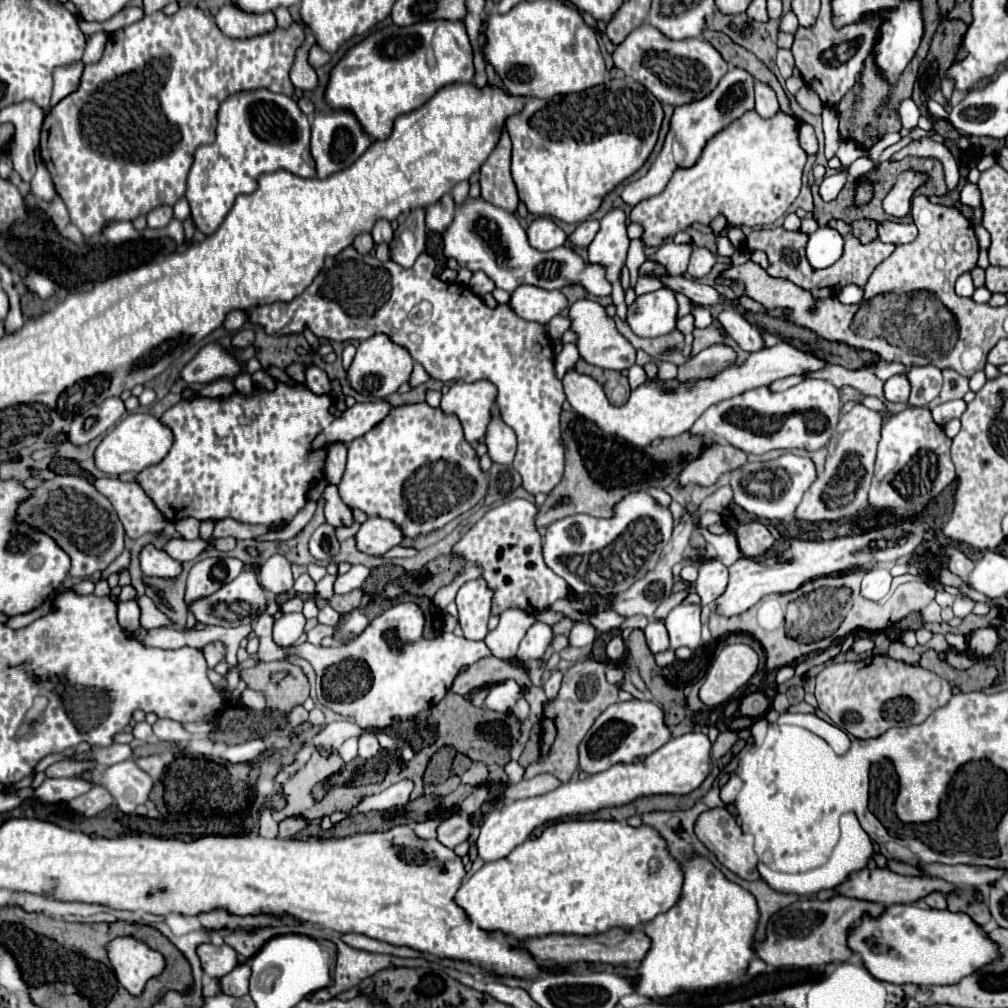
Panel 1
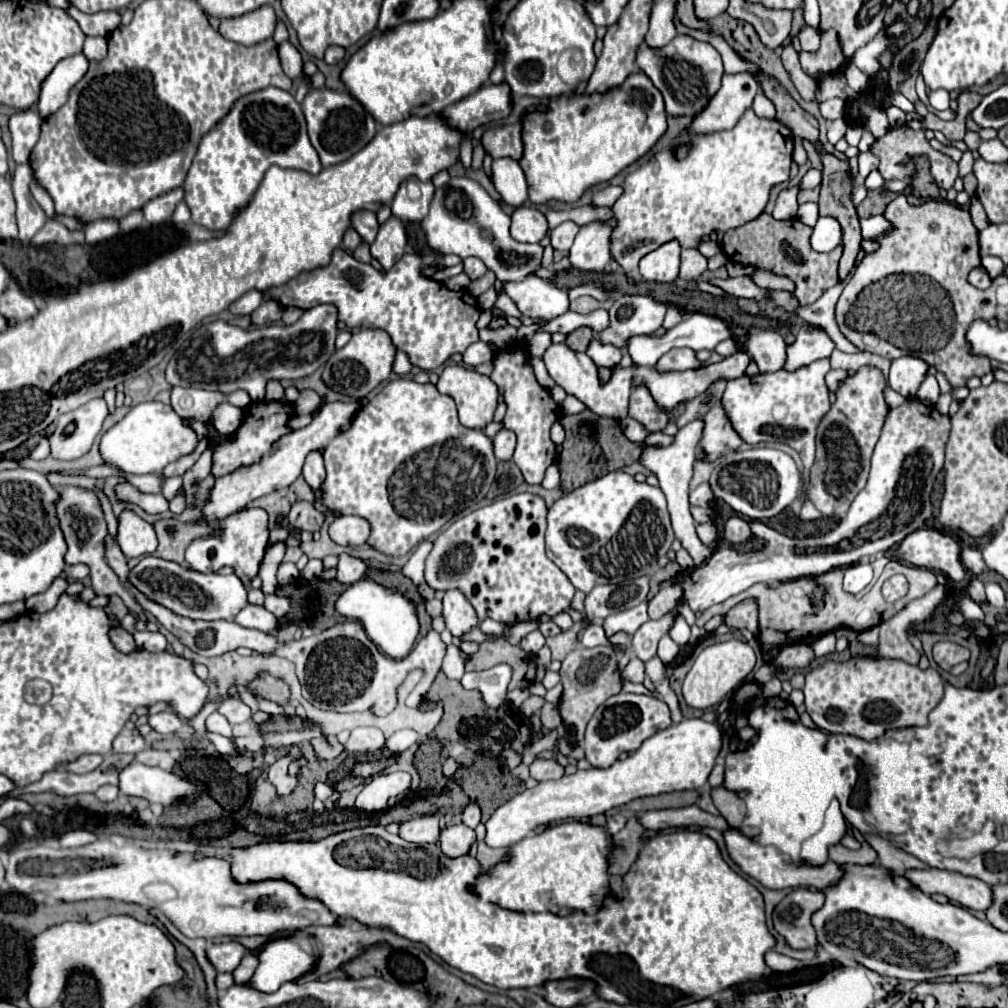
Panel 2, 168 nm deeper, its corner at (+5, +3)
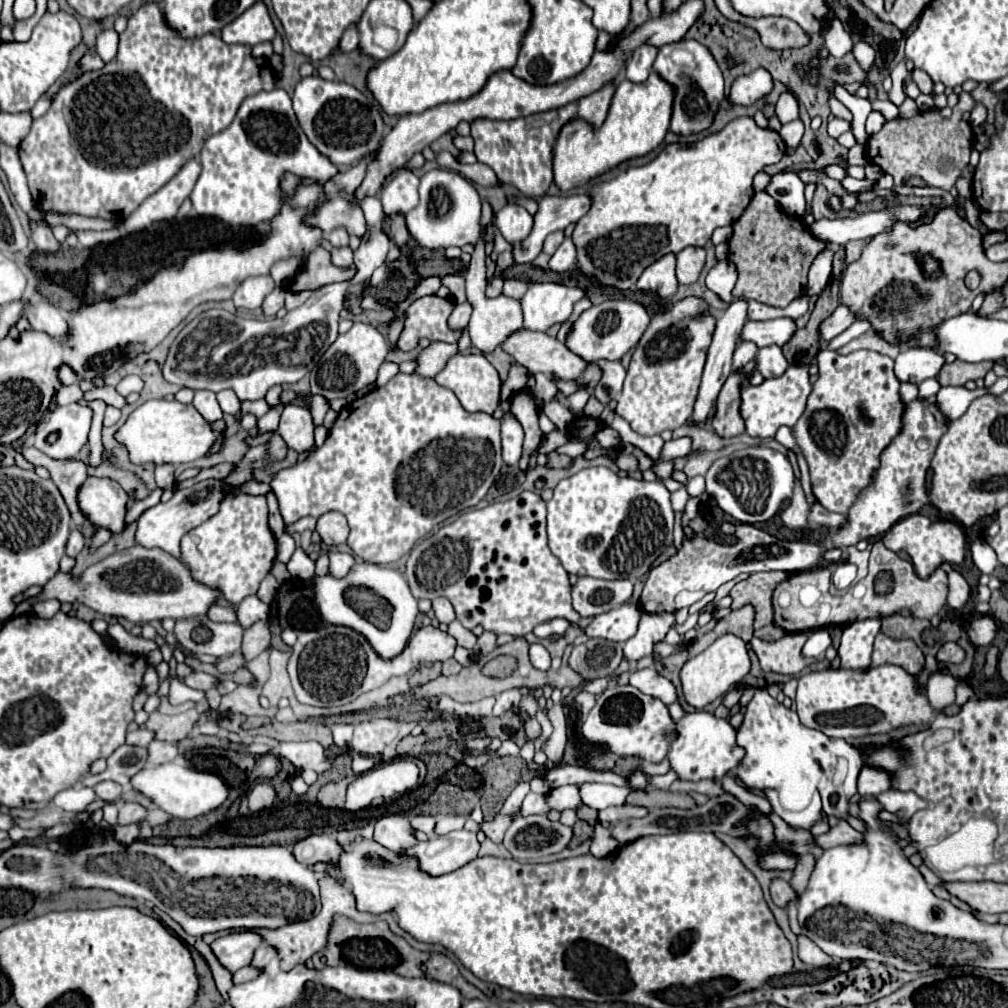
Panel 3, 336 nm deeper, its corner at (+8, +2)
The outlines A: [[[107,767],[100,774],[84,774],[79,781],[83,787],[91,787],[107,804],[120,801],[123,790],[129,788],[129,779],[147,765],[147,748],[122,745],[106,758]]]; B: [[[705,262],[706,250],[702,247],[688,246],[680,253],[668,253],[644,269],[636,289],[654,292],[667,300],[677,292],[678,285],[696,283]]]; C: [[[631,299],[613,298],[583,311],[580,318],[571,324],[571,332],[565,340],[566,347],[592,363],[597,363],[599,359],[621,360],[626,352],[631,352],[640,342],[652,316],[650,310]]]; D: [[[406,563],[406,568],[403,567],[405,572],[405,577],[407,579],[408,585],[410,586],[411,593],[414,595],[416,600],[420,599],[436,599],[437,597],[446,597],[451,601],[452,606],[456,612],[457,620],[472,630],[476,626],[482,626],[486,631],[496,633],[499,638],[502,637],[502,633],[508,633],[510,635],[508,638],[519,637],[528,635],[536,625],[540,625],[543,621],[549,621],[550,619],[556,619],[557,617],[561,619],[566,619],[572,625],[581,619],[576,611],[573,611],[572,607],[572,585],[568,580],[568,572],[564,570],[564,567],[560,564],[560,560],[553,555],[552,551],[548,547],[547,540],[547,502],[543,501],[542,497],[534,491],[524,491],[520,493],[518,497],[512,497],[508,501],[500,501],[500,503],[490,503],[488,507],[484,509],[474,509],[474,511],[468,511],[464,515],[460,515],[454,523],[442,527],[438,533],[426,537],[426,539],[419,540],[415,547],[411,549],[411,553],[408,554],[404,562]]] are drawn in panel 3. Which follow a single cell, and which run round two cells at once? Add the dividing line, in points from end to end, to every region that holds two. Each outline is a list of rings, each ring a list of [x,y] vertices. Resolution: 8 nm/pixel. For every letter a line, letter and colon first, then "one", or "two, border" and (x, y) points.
A: two, border (92, 787), (101, 780), (112, 780), (123, 789)
B: two, border (676, 254), (674, 272), (679, 284)
C: one
D: one

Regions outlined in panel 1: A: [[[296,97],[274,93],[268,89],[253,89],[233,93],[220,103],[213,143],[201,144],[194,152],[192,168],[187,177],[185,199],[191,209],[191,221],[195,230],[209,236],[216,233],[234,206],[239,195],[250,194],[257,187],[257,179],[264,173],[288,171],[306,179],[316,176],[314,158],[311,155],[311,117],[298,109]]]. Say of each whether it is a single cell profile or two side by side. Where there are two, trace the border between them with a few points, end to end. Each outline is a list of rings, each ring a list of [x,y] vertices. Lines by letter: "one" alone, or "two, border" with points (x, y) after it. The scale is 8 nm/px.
A: one

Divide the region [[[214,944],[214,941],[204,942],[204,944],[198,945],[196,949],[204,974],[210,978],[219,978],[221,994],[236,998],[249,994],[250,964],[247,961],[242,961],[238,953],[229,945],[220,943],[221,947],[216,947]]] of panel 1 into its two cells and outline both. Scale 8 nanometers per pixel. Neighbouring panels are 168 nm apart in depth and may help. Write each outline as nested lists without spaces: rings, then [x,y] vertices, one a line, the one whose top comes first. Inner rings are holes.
[[[211,941],[198,945],[196,954],[205,975],[210,978],[221,978],[232,972],[241,959],[229,945],[220,943],[221,947],[216,947],[214,944],[215,942]]]
[[[240,961],[232,972],[219,978],[219,988],[221,994],[231,995],[231,997],[242,997],[249,994],[249,980],[251,967],[247,961]]]

